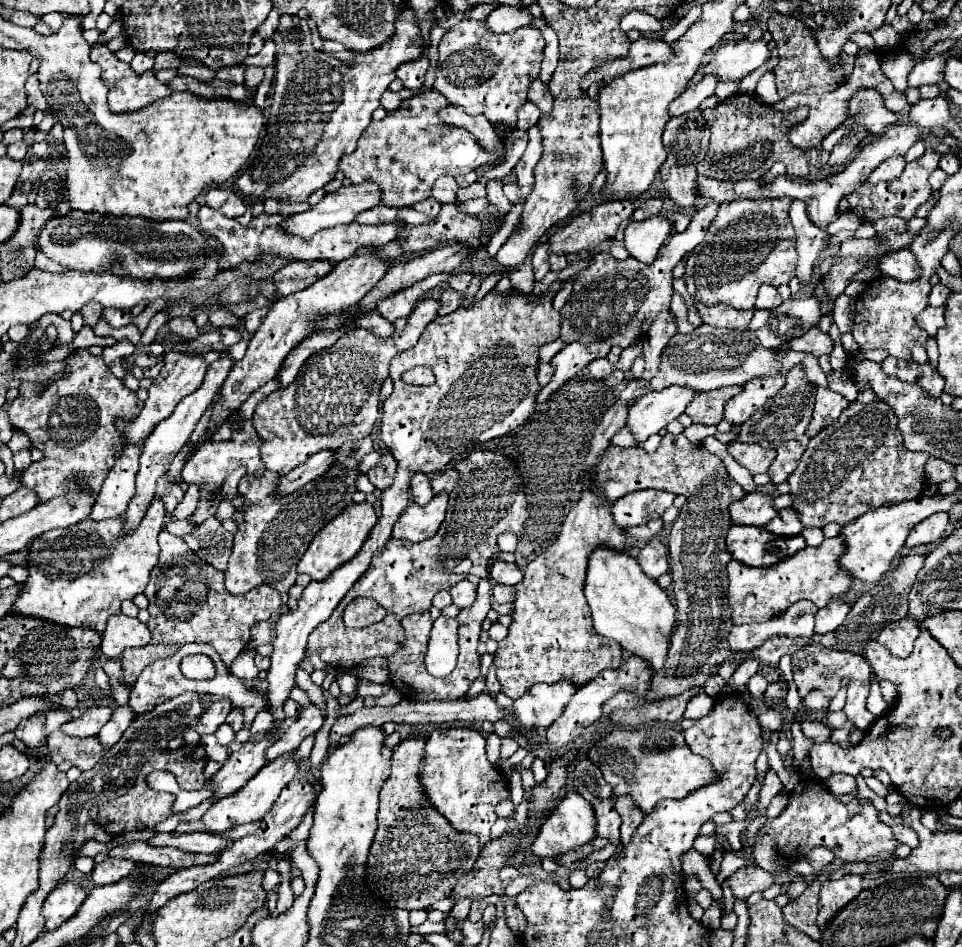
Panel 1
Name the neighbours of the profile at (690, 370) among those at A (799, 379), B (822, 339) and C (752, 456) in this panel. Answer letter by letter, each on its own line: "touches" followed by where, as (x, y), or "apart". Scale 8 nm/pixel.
A: touches (801, 372)
B: touches (804, 351)
C: apart

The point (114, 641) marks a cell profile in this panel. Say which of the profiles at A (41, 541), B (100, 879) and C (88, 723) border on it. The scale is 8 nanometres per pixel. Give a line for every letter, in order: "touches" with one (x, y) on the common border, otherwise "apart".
A: touches (108, 618)
B: apart
C: apart

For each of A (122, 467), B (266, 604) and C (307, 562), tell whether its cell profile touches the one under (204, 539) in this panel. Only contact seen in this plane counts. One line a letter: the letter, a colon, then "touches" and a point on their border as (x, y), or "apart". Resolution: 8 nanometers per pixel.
A: apart
B: touches (200, 557)
C: apart

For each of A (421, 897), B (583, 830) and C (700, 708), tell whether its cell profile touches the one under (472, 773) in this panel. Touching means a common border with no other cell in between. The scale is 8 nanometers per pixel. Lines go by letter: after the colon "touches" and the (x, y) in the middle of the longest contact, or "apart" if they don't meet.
A: touches (436, 809)
B: apart
C: apart

